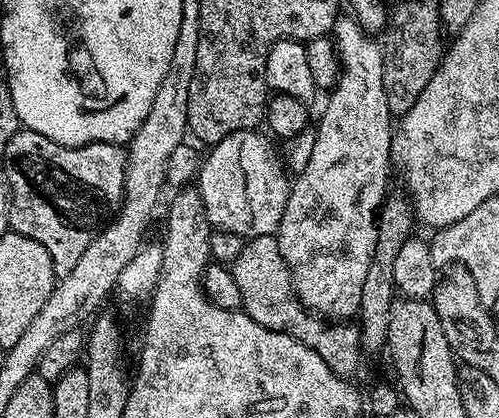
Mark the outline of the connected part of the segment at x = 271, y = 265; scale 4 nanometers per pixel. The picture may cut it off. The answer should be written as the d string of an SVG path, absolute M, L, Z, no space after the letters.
M277 235L255 236L246 240L244 250L240 250L240 258L232 266L236 287L242 299L241 311L252 318L252 322L260 322L268 330L276 330L304 342L338 376L354 378L362 368L362 334L354 322L327 322L317 312L305 308L302 299L296 294L294 280L290 276L290 268L280 254Z

